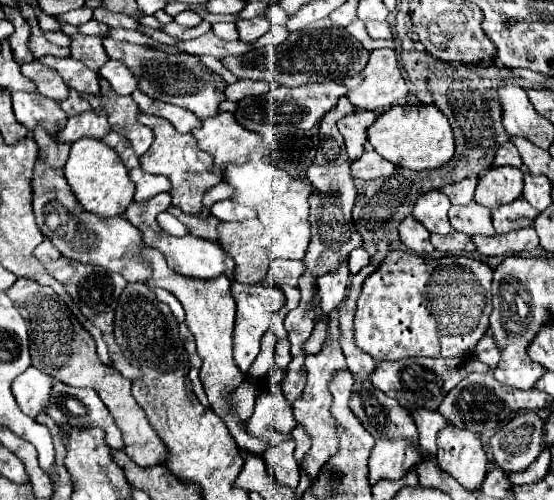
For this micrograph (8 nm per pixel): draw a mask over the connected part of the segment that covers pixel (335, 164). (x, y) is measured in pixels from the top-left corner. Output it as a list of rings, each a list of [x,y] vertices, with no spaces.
[[[347,97],[339,99],[337,105],[321,119],[321,129],[319,129],[319,137],[321,137],[321,143],[319,143],[319,149],[317,149],[317,157],[313,161],[313,165],[309,167],[307,171],[307,179],[311,183],[311,187],[315,189],[317,195],[311,195],[309,197],[309,223],[311,223],[311,243],[309,243],[309,249],[307,249],[307,255],[305,255],[305,273],[301,275],[299,279],[299,289],[301,289],[301,303],[297,309],[289,311],[289,315],[285,317],[285,329],[289,331],[289,341],[291,341],[291,355],[293,355],[293,361],[289,363],[287,367],[287,377],[283,381],[283,393],[285,393],[285,399],[289,403],[297,401],[305,389],[305,381],[307,381],[307,375],[305,375],[305,351],[303,351],[303,343],[309,339],[311,331],[313,331],[313,325],[315,325],[315,319],[317,319],[317,311],[315,311],[315,279],[319,275],[325,275],[329,271],[335,271],[347,257],[353,249],[361,247],[363,245],[363,237],[361,233],[355,229],[353,225],[353,219],[351,219],[351,211],[353,211],[353,203],[355,203],[355,197],[357,197],[357,189],[355,189],[355,183],[353,183],[353,177],[351,177],[351,163],[349,163],[349,157],[347,157],[347,151],[345,151],[345,143],[343,143],[343,137],[341,133],[337,131],[335,123],[345,115],[345,113],[353,113],[355,107],[349,103]]]

